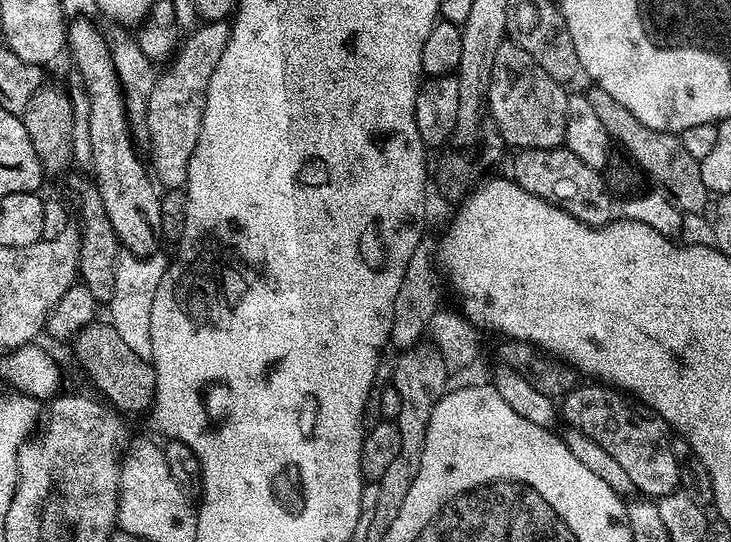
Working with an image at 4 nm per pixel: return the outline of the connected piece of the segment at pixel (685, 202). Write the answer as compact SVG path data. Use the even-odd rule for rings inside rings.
M592 86L587 89L586 95L590 106L594 106L598 119L602 126L606 126L606 134L613 143L620 145L623 151L638 162L644 171L645 177L653 184L657 191L663 194L682 215L696 213L701 214L707 211L706 206L710 193L702 179L700 161L691 157L686 151L677 133L654 130L653 127L640 123L638 118L630 110L626 110L620 102L614 102L606 90Z

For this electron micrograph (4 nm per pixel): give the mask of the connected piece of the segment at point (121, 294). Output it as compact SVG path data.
M121 254L116 260L114 270L114 294L108 299L107 319L114 330L122 337L122 342L138 354L138 358L151 361L152 339L150 338L150 306L154 306L154 292L158 290L158 282L166 267L165 261L159 260L159 255L134 256Z

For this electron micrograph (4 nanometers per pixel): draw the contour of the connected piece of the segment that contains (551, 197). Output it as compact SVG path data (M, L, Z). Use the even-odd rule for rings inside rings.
M563 146L558 148L521 148L514 155L514 165L512 179L518 186L522 186L522 190L550 202L592 228L601 228L603 224L612 223L614 197L604 184L603 175L597 169L586 166L586 162L582 162L582 158L578 158L578 154L574 154L570 149Z

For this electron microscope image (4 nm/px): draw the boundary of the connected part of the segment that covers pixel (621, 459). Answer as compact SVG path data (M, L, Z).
M584 382L572 389L562 400L562 416L568 419L567 427L581 431L588 438L592 438L608 454L611 455L626 470L630 482L637 493L648 498L659 498L677 491L680 485L681 463L674 458L671 449L673 433L668 423L652 408L647 408L641 400L637 400L609 385L599 382Z

